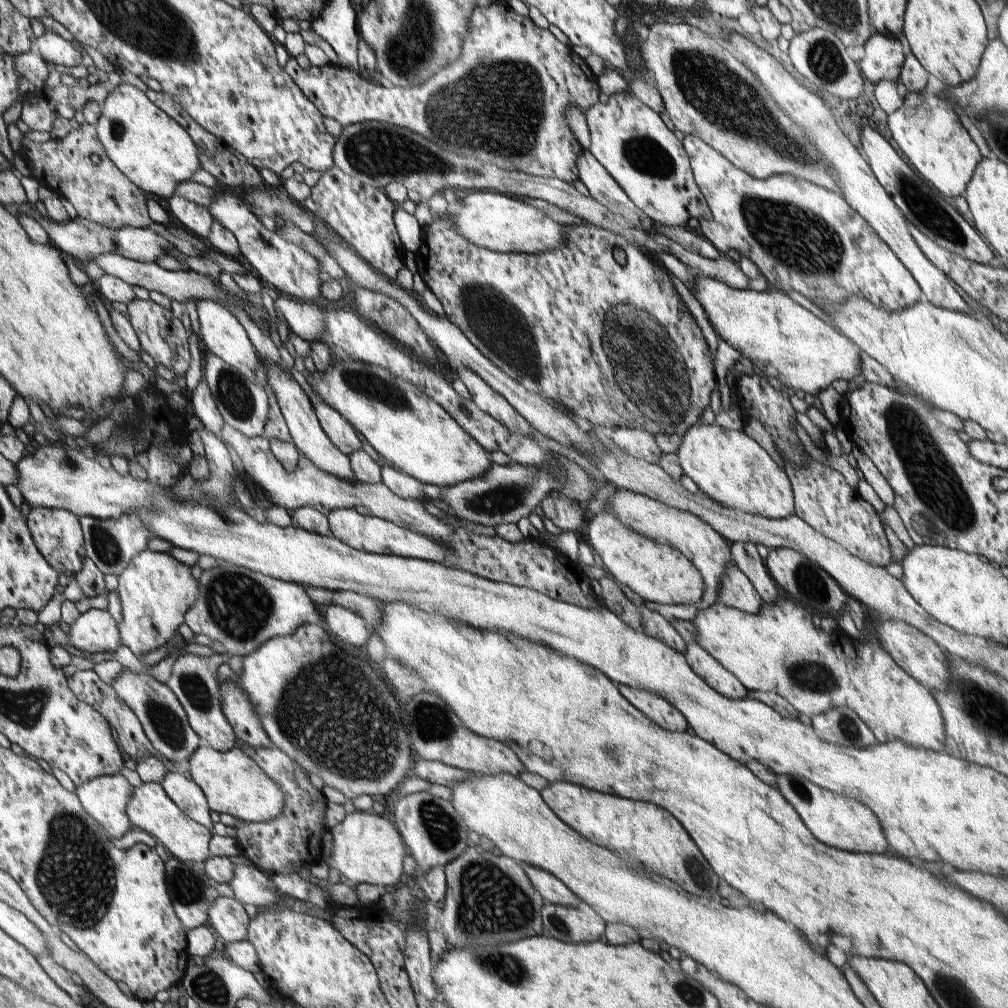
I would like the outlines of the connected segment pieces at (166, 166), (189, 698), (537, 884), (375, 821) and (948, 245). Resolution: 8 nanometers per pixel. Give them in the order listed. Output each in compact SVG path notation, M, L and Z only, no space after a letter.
M121 82L107 94L95 130L103 152L113 166L137 188L159 198L169 200L177 186L183 184L183 180L187 180L199 166L197 148L189 134L171 116L157 108L145 92L127 82Z
M183 654L179 656L173 664L167 662L167 670L169 670L169 680L167 686L169 690L175 694L175 698L179 700L179 704L185 708L189 726L193 728L193 732L197 732L199 742L205 746L211 746L219 752L229 752L235 748L237 738L233 728L229 726L227 718L223 716L221 710L221 682L215 676L215 670L219 664L223 664L223 656L197 656L197 654Z
M521 864L521 868L525 870L525 874L529 876L533 888L541 894L543 902L547 904L557 904L557 906L567 906L567 908L577 908L581 904L581 900L553 874L529 866L529 864Z
M351 812L347 814L339 824L333 824L331 830L327 830L331 836L331 844L329 844L329 852L325 854L325 864L327 868L337 870L343 878L347 878L349 882L353 880L355 884L373 884L373 886L385 886L385 888L397 888L399 876L403 872L401 868L401 860L405 860L407 852L405 852L405 842L401 840L401 834L397 832L397 828L393 828L393 824L383 818L383 814L369 814L369 812Z
M863 128L859 142L861 142L861 152L863 152L871 172L875 174L877 182L885 188L885 192L889 194L889 198L895 202L895 206L901 210L901 214L905 216L905 220L909 224L913 224L921 234L925 234L937 246L953 252L955 256L973 260L983 266L991 266L995 256L989 250L989 246L983 242L979 232L975 228L971 228L957 214L957 210L953 208L953 204L949 200L945 200L941 194L931 194L933 190L929 188L929 184L925 184L921 178L917 178L917 174L897 156L897 152L875 130Z

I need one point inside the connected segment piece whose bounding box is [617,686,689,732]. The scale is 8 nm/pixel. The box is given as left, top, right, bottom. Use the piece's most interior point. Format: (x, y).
(658, 710)

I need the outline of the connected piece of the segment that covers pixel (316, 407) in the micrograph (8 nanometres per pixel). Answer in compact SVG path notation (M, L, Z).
M321 400L313 402L313 412L321 424L321 428L325 430L325 434L329 436L329 440L345 454L349 456L353 450L359 450L359 438L355 436L353 428L349 426L349 422L329 404L323 404Z

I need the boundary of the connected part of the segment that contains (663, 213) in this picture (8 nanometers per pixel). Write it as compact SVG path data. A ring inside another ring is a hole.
M627 92L611 94L609 100L597 102L585 112L587 128L589 128L589 152L591 156L609 172L609 176L617 182L617 186L627 194L627 198L645 212L653 224L671 226L671 228L685 228L689 218L709 218L711 210L699 192L689 158L685 154L683 142L673 136L673 128L665 120L663 114L655 114L649 106L645 106L637 96L627 96Z

